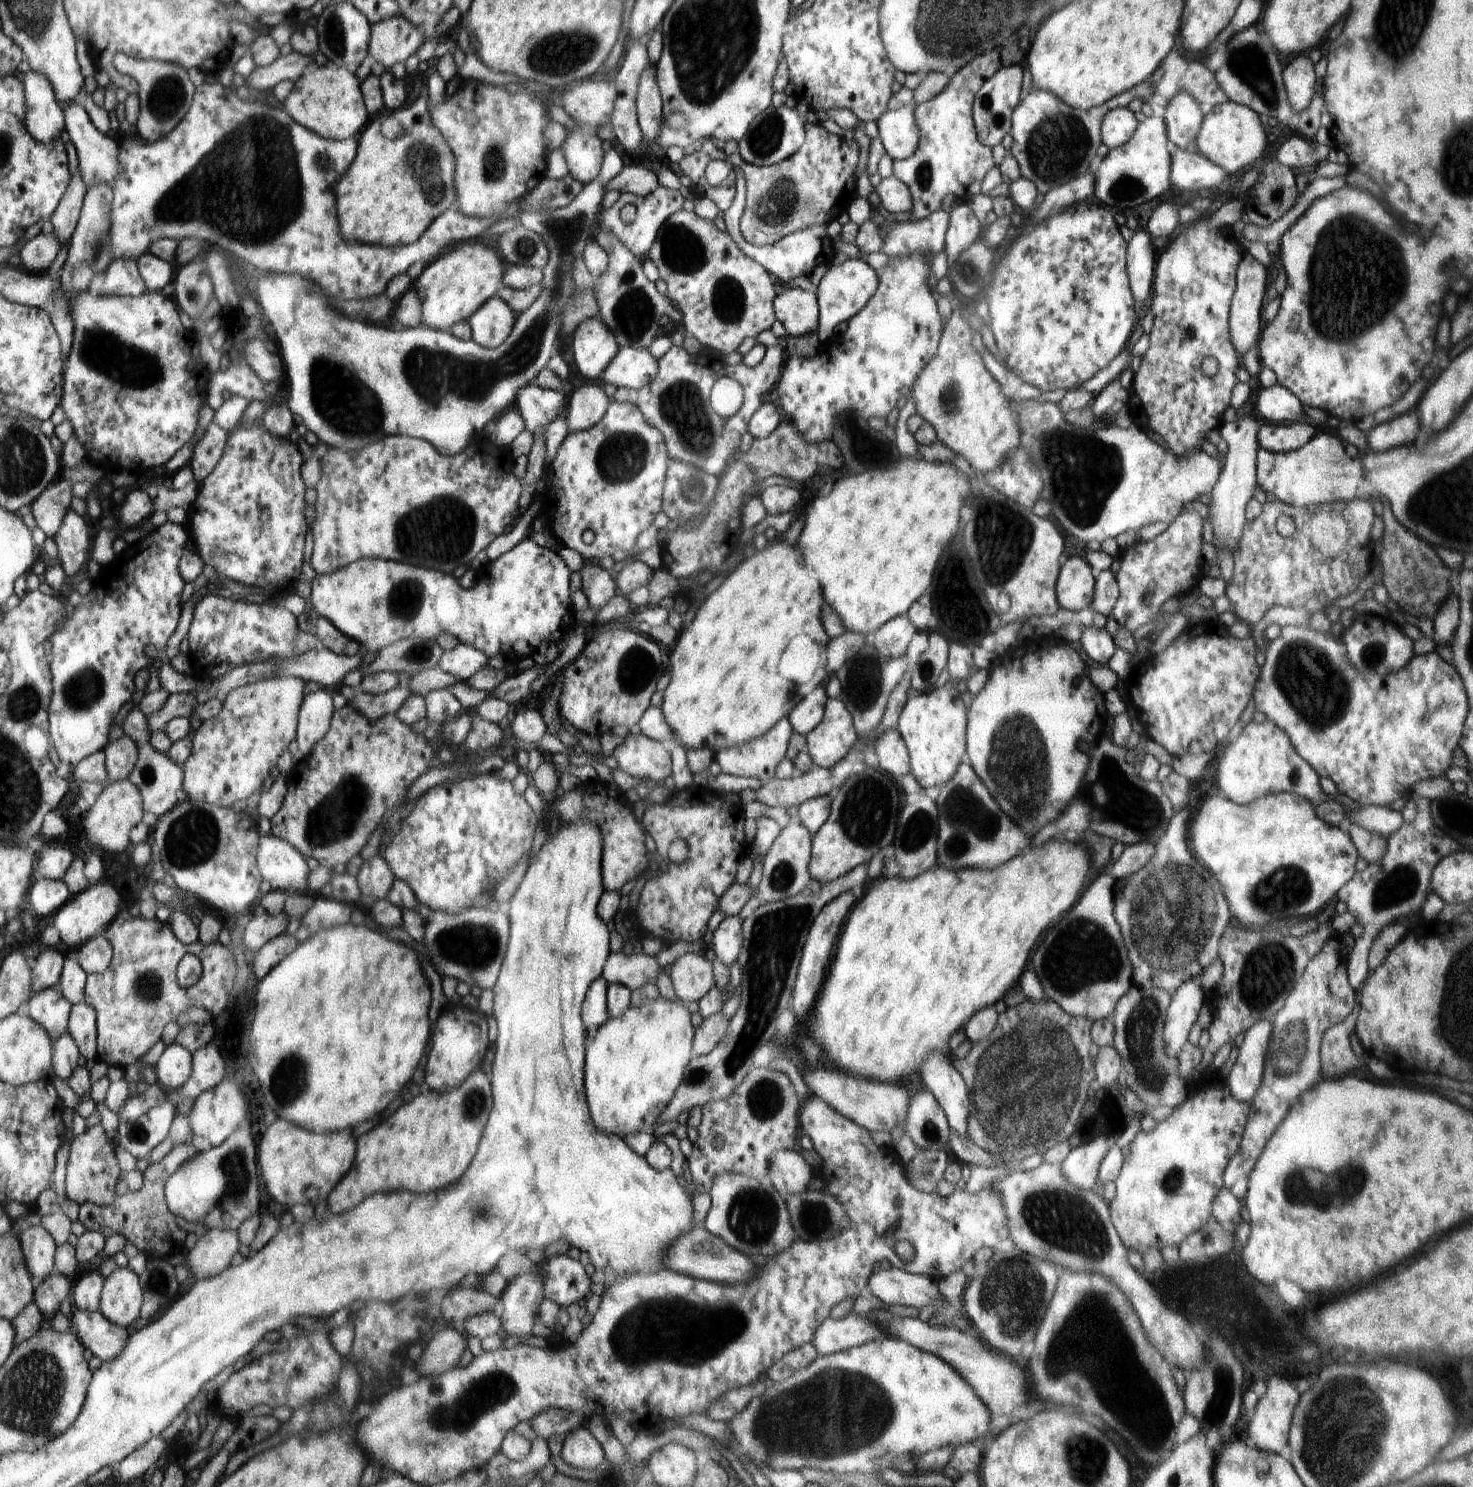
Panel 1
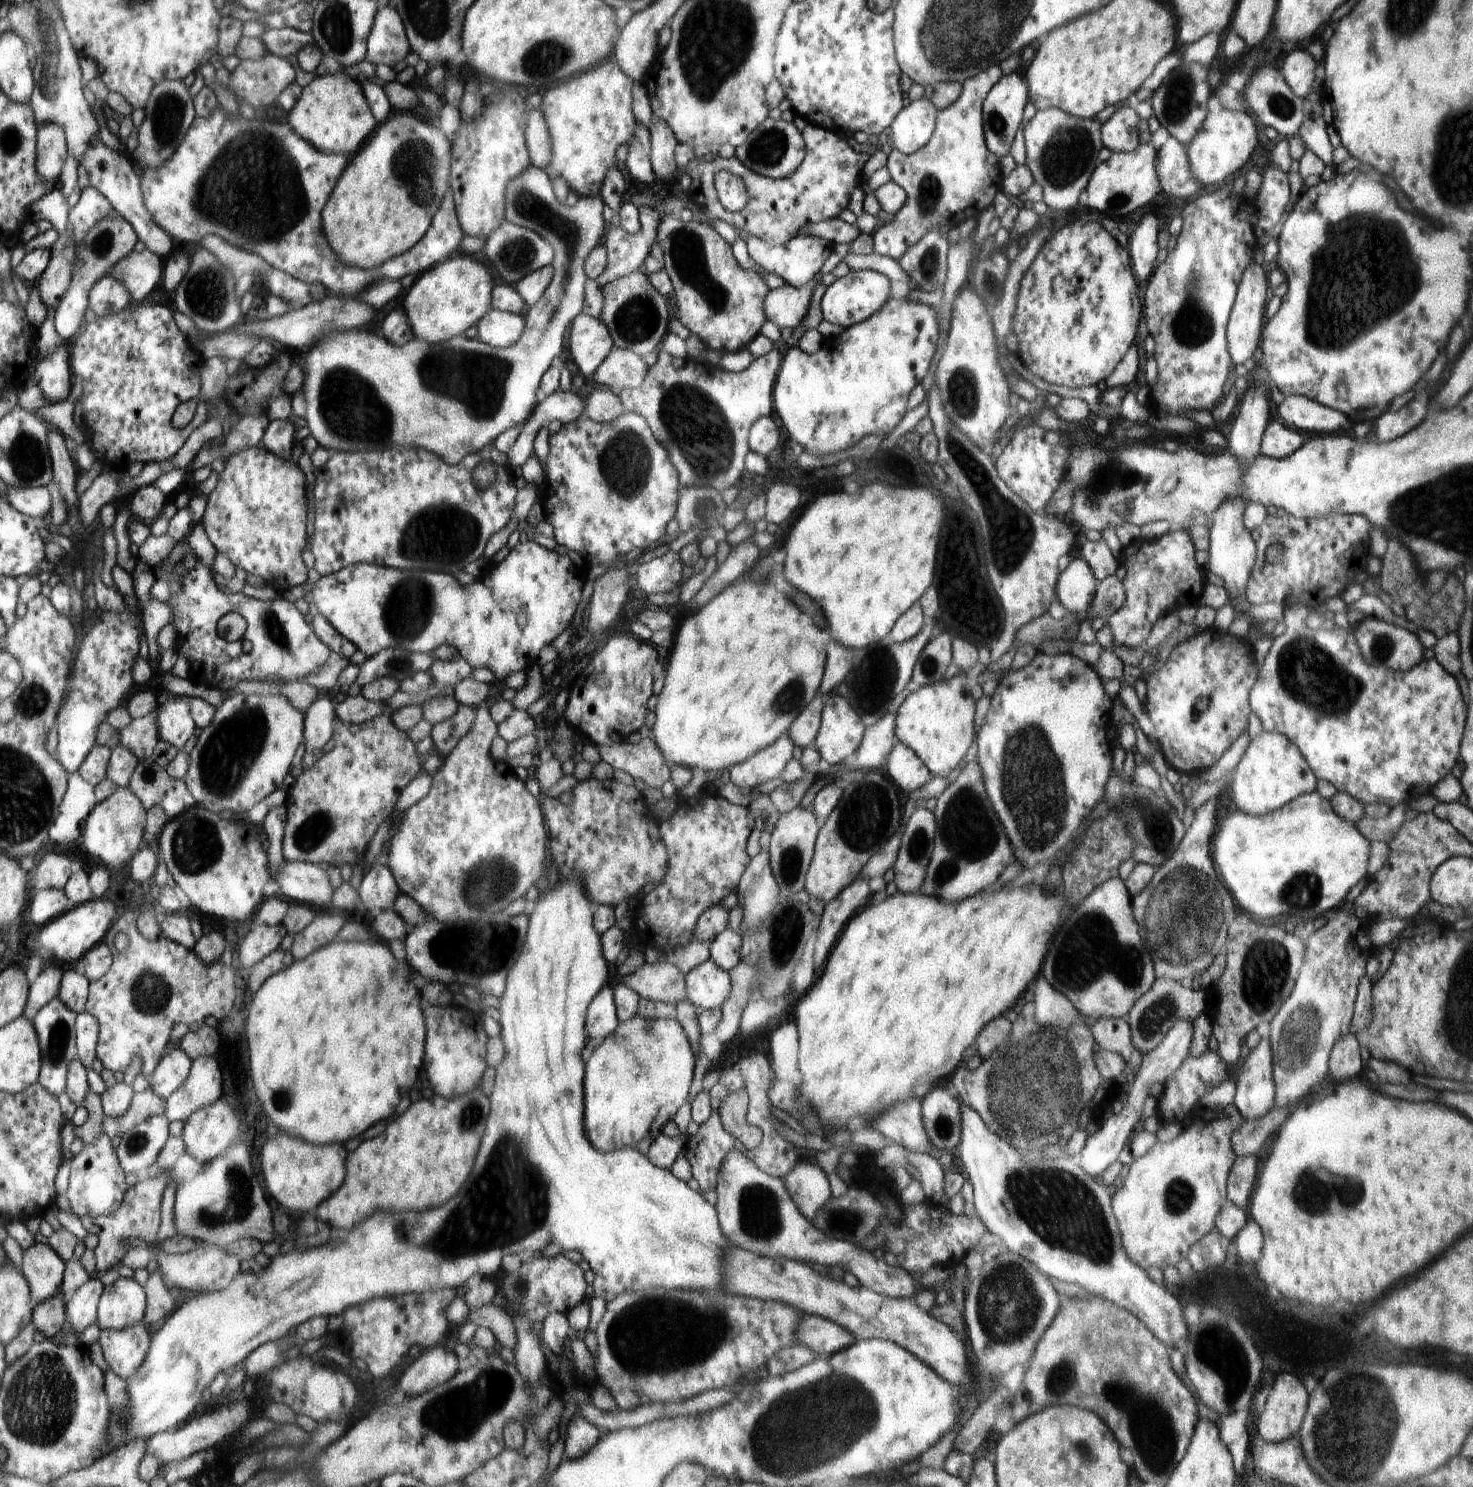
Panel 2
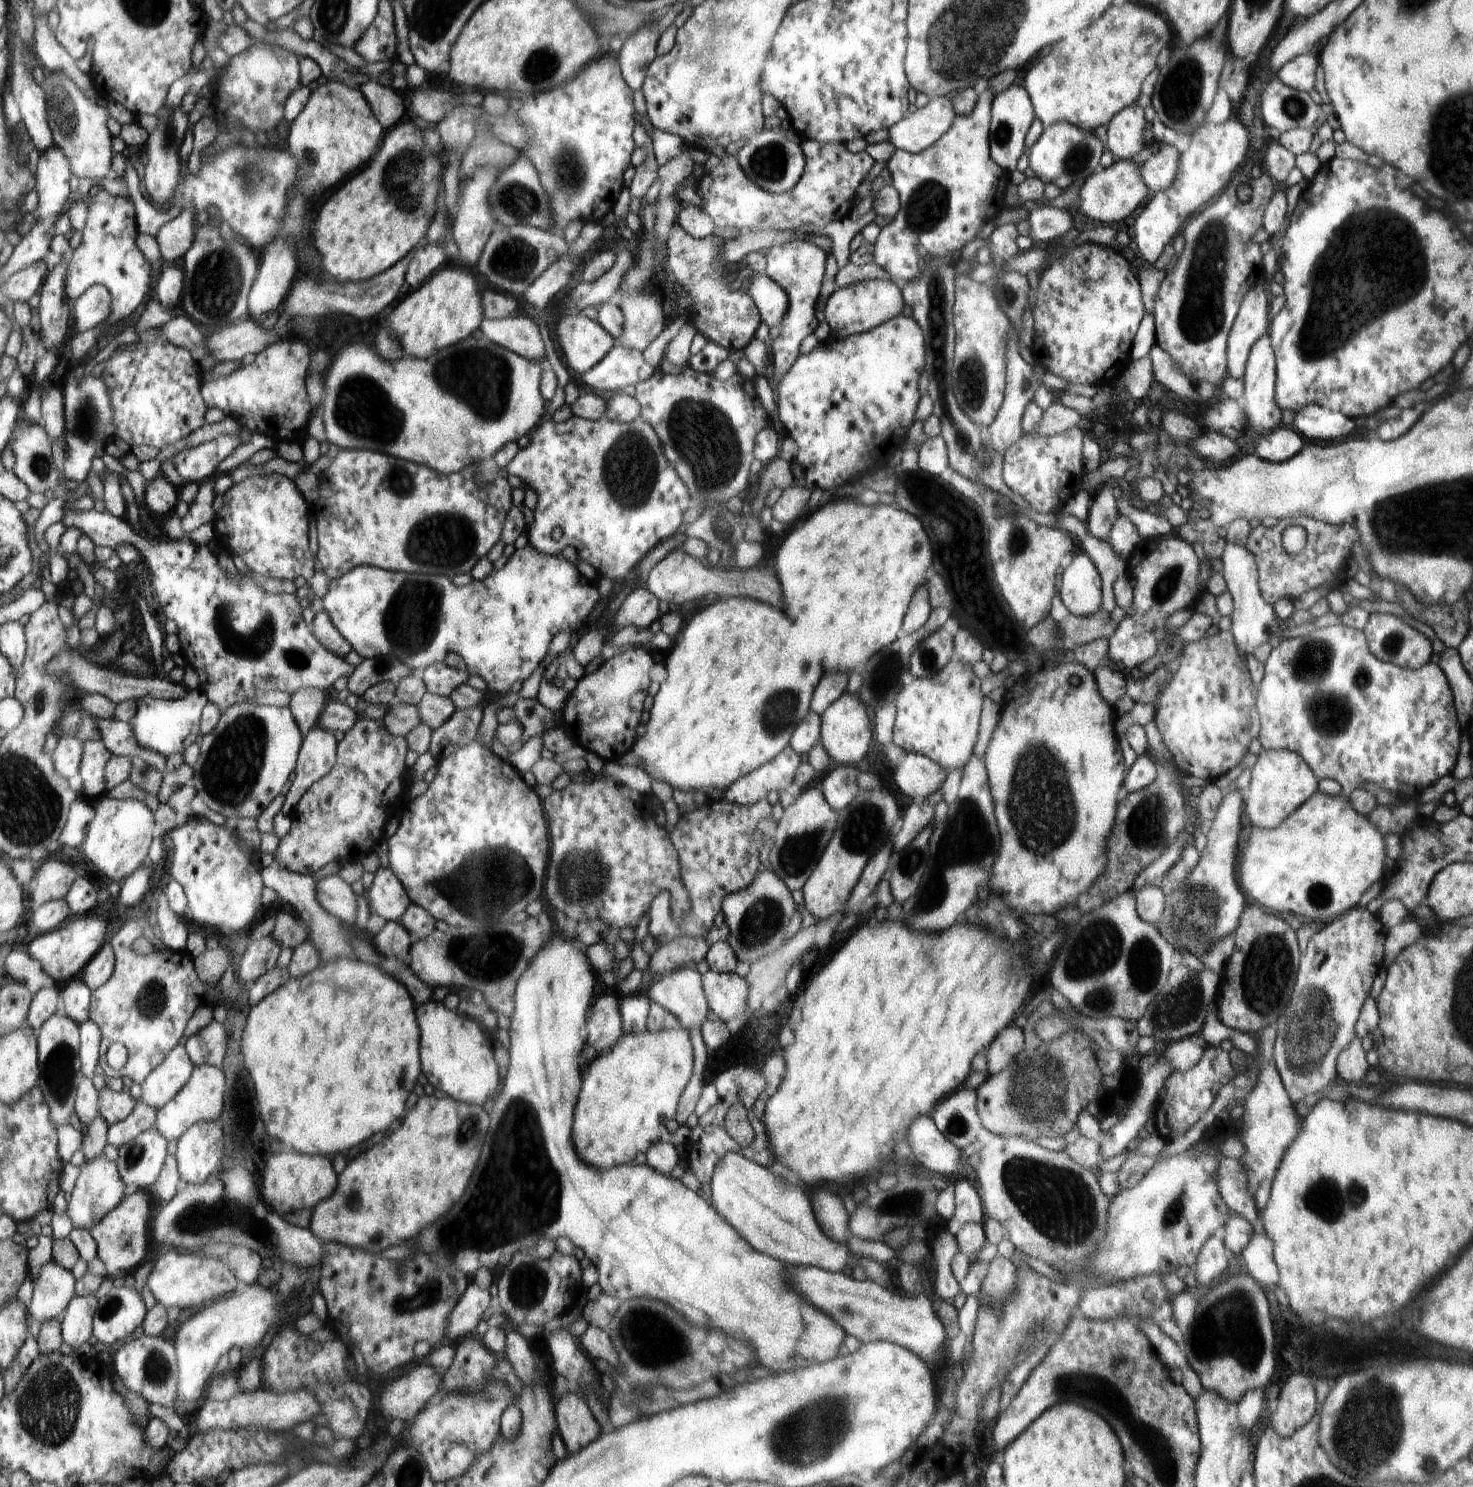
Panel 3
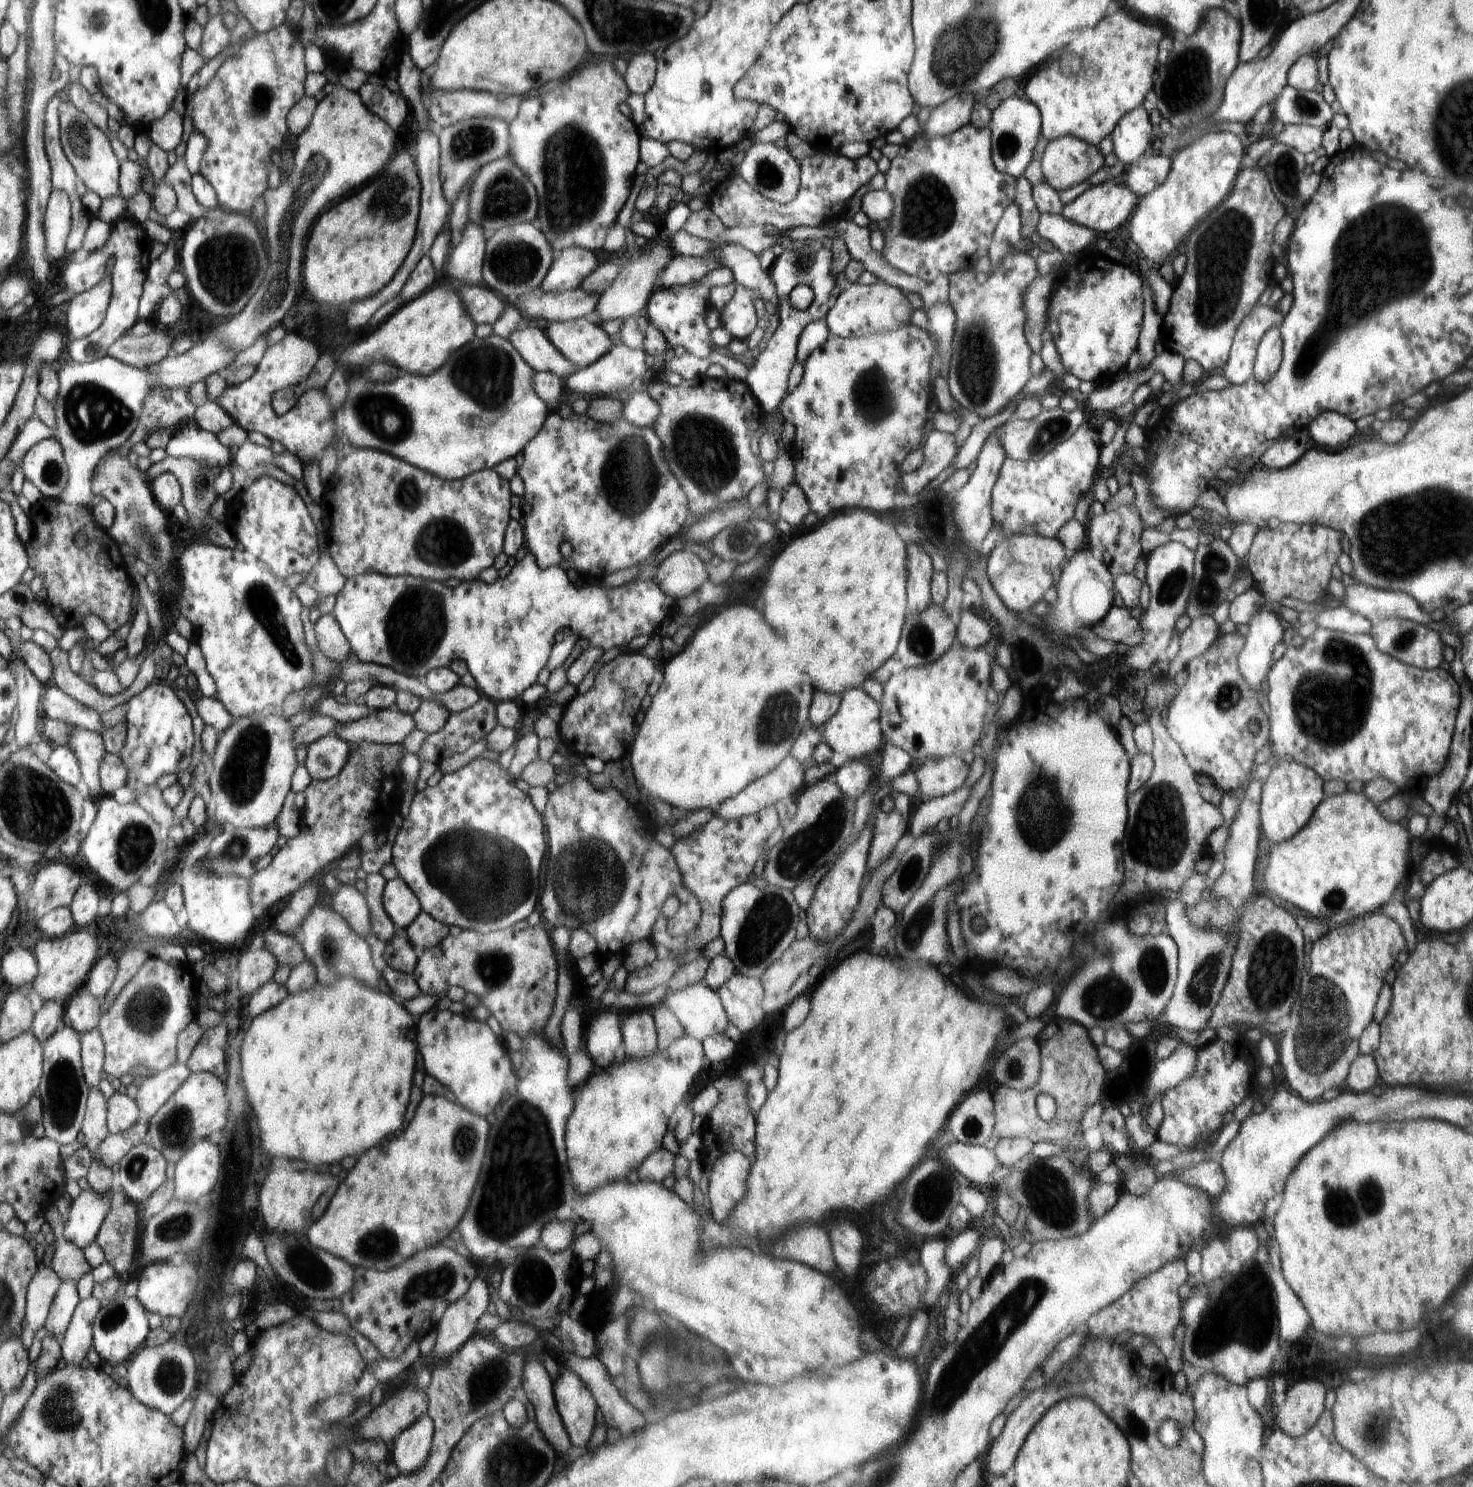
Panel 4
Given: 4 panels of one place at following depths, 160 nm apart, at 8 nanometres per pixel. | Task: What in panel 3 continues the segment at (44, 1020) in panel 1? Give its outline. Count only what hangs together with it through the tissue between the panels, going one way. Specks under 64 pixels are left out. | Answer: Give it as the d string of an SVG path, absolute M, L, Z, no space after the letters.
M63 1010L46 1022L39 1036L42 1076L38 1085L51 1105L53 1120L59 1132L60 1154L65 1164L73 1162L76 1152L83 1148L86 1139L86 1131L79 1131L72 1124L72 1116L77 1114L79 1086L86 1078L81 1059L81 1039L81 1025Z

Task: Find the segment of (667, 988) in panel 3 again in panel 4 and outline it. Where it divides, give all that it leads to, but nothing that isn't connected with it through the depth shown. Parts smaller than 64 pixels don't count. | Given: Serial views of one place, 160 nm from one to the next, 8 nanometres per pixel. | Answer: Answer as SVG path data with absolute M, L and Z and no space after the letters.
M700 982L678 992L667 990L663 993L661 1003L679 1018L688 1037L704 1040L724 1033L729 1023L727 1010L714 989Z

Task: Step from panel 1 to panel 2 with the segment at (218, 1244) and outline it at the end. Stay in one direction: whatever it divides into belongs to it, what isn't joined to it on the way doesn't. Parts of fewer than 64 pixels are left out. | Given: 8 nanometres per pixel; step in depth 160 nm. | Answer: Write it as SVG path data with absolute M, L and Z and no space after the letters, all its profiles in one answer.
M205 1244L198 1246L183 1254L165 1254L158 1256L159 1268L164 1272L164 1280L171 1288L182 1288L182 1290L192 1290L192 1292L209 1292L212 1290L222 1290L228 1288L236 1279L240 1272L238 1258L228 1252L228 1248L219 1245Z

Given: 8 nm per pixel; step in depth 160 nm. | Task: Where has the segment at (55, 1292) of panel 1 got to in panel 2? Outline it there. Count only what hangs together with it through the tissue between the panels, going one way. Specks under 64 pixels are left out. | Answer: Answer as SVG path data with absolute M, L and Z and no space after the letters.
M64 1290L35 1308L34 1322L47 1339L54 1340L64 1330L68 1318L68 1302L64 1300Z

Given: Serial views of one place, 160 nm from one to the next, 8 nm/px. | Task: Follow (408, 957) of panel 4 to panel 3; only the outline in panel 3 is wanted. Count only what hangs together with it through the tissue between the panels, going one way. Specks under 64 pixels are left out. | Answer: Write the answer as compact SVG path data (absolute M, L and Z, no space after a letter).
M388 920L376 935L375 942L377 951L382 955L409 960L409 950L414 940L400 921Z

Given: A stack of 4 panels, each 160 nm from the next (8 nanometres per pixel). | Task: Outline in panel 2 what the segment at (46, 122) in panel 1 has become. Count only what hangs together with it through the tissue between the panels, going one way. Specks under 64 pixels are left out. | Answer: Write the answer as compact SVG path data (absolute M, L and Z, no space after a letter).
M60 124L39 128L39 168L48 184L56 184L70 154L68 132Z

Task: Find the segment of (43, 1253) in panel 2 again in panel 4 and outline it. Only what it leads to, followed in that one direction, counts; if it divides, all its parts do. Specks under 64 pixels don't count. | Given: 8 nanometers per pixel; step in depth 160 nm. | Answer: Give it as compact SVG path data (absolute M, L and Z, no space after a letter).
M62 1280L62 1286L58 1290L58 1296L54 1300L54 1306L52 1306L52 1312L45 1327L51 1336L56 1336L62 1342L72 1324L76 1308L82 1302L77 1287L76 1282L72 1280Z

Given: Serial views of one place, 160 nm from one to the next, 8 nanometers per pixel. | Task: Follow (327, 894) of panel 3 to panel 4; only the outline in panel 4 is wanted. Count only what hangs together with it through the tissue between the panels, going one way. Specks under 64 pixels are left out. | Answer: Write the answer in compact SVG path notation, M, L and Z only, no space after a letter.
M344 882L335 892L330 907L358 934L366 936L371 931L370 910L363 894Z

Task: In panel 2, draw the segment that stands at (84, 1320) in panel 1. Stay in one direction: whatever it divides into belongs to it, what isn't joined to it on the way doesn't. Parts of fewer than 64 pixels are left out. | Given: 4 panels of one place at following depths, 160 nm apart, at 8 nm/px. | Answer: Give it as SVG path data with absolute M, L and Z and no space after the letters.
M144 1325L126 1330L104 1330L101 1328L99 1343L109 1366L126 1381L134 1378L152 1348L152 1334Z

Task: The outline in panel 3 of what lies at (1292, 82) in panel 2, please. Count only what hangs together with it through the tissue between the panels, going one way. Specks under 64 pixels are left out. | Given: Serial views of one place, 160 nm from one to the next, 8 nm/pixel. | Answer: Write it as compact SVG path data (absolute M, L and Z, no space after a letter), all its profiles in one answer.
M1310 52L1297 56L1281 66L1278 78L1289 87L1307 93L1314 88L1318 60Z

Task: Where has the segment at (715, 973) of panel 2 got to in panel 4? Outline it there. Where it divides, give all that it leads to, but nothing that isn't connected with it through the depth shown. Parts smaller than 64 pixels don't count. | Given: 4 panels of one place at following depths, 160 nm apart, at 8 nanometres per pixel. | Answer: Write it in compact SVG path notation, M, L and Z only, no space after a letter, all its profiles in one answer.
M737 973L715 991L727 1010L729 1022L742 1034L754 1030L764 1022L764 989L760 979Z

